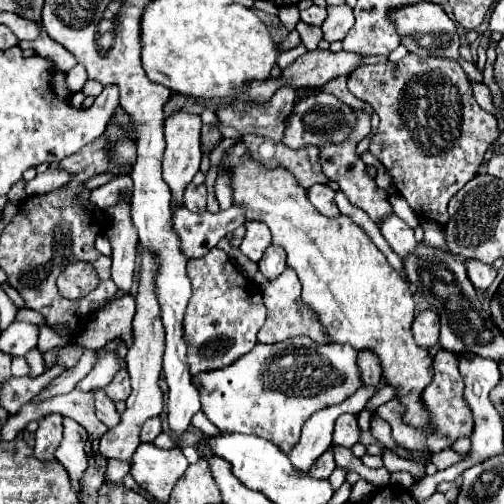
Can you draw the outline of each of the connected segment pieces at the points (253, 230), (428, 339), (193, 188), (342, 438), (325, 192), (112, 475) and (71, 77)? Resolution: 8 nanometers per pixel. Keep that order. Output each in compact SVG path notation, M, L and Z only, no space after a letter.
M247 221L245 223L247 235L243 237L241 243L241 251L251 259L251 261L259 261L265 253L265 249L271 245L271 231L263 221Z
M425 309L415 315L411 329L419 347L433 347L439 339L439 315L431 309Z
M189 183L187 185L187 191L183 193L183 199L185 199L185 207L189 211L203 211L205 209L205 199L207 199L207 187L205 185L195 185L195 183Z
M345 413L337 419L335 423L335 433L333 433L333 443L343 445L343 447L351 447L357 443L361 431L357 427L357 415Z
M313 185L307 189L307 197L309 201L315 205L317 211L321 211L323 215L339 215L339 209L335 205L335 191L327 185Z
M107 461L107 471L105 477L111 481L121 481L129 471L129 463L123 461Z
M75 65L67 75L67 85L71 87L71 91L81 91L85 81L87 81L87 71L83 71L83 67L79 65Z

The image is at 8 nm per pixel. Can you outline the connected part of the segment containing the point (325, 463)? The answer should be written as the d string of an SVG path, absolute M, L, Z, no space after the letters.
M327 449L327 451L325 451L325 453L315 461L315 465L313 465L309 471L311 471L311 475L317 477L317 479L327 479L327 477L333 473L333 469L335 469L333 451Z

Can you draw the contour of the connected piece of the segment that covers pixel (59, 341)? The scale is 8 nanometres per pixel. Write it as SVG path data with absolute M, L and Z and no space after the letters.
M46 325L39 326L39 335L38 335L38 347L41 353L47 352L49 349L53 349L57 346L65 347L69 345L69 342L66 342L62 337L58 336L55 331Z

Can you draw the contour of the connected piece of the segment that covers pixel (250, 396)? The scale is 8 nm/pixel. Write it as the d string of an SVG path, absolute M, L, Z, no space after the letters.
M295 337L277 345L257 343L231 367L201 373L193 377L193 383L201 393L201 411L219 431L269 439L283 453L293 449L303 423L315 411L339 405L363 387L357 351L351 345L317 345L309 337Z

